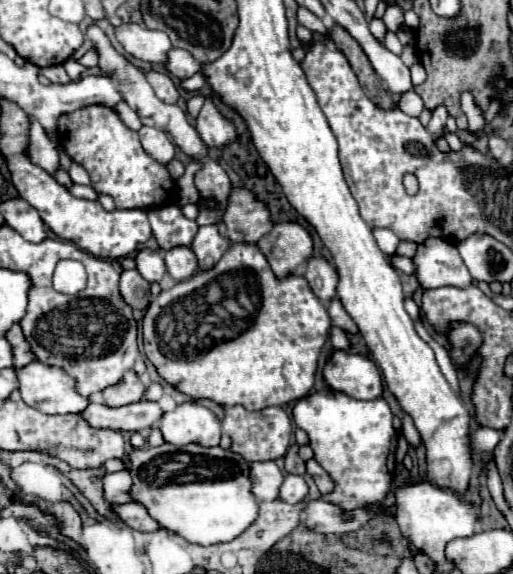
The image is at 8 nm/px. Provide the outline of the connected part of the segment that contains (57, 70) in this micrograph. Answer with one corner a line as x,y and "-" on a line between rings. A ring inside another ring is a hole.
61,64
43,68
43,76
47,76
51,82
57,82
57,84
65,84
69,80
69,76
67,76
67,72
65,72
65,68

